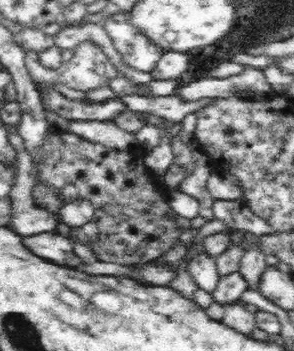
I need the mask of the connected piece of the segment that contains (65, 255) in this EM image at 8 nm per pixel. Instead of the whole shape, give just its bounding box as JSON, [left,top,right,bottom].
[21,233,79,267]

